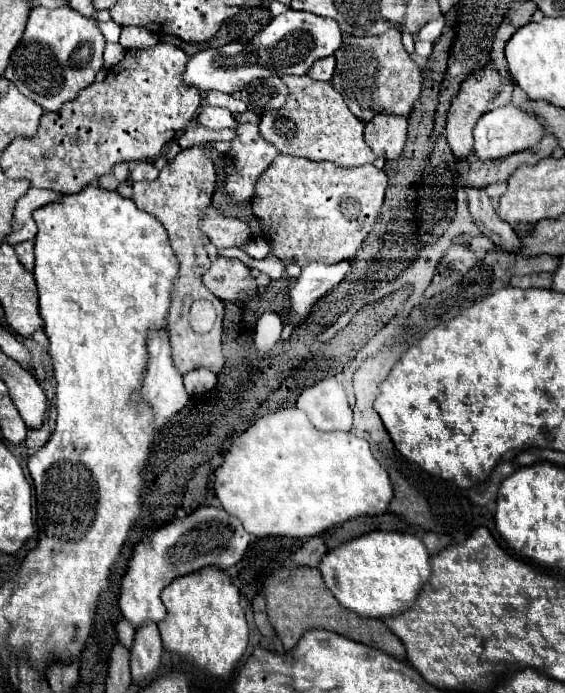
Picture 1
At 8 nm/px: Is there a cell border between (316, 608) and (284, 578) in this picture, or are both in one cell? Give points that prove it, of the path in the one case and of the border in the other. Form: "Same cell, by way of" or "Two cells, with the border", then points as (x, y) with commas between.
Same cell, by way of (301, 591)

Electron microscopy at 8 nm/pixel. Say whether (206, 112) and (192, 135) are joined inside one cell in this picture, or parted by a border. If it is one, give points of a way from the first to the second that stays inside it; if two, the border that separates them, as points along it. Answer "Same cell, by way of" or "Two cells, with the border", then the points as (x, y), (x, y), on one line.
Two cells, with the border (195, 119), (198, 120), (198, 122), (201, 123), (201, 125), (204, 125), (209, 129), (219, 130), (231, 128), (235, 130)

